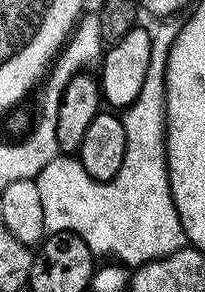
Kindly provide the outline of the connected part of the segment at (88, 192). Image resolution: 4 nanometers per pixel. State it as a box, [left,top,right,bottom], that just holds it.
[35,17,186,269]

